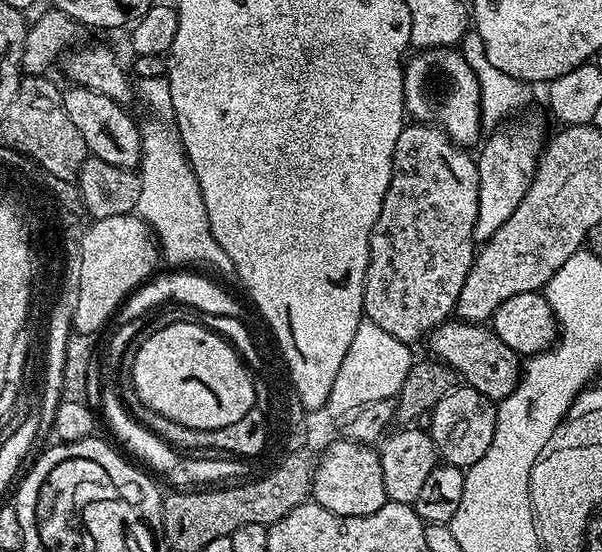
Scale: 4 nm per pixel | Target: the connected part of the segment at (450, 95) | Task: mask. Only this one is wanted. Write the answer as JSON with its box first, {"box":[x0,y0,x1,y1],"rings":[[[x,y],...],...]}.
{"box":[403,47,483,146],"rings":[[[453,47],[423,49],[414,54],[413,58],[410,56],[404,62],[403,95],[406,114],[414,122],[436,125],[449,136],[454,145],[476,146],[483,133],[481,88],[479,79],[475,79],[475,71],[471,71],[467,59],[463,59],[460,51]]]}

